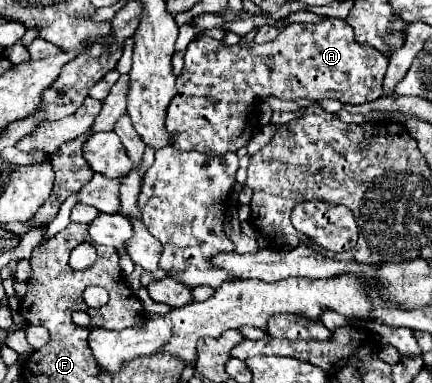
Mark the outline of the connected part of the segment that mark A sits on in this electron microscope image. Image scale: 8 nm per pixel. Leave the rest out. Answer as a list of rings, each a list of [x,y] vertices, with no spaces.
[[[323,18],[315,24],[295,22],[289,24],[275,40],[265,44],[251,42],[251,52],[243,46],[227,46],[213,38],[197,38],[187,46],[183,72],[177,76],[177,96],[167,110],[167,130],[173,132],[173,146],[179,150],[197,150],[203,154],[219,156],[235,152],[249,144],[257,128],[257,104],[267,96],[279,100],[325,100],[337,98],[343,104],[365,104],[383,96],[383,78],[389,58],[379,54],[373,46],[355,42],[351,26],[341,18]]]

